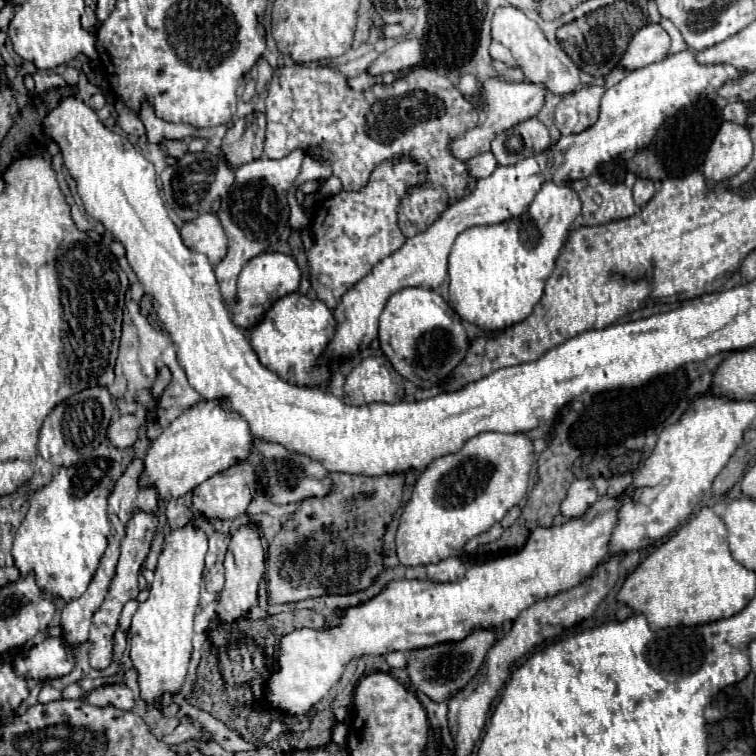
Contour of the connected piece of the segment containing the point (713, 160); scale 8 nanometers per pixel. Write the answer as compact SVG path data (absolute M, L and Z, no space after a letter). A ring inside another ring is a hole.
M730 121L722 123L704 161L704 177L708 189L714 189L718 181L740 173L750 163L750 159L752 141L748 129Z

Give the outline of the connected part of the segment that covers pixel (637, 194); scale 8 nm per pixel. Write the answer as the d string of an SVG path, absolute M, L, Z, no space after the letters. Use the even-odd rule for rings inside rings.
M636 179L636 185L634 185L634 203L636 205L646 205L650 199L652 199L652 195L656 193L656 185L654 185L654 181L650 181L650 179Z

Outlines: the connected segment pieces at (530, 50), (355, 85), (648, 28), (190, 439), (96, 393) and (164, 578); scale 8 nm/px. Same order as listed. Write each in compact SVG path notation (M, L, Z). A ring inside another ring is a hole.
M506 5L506 7L498 7L494 11L494 15L492 15L492 39L500 41L504 47L510 49L510 53L514 55L516 63L520 65L520 69L524 71L528 81L544 83L548 87L548 91L552 91L556 95L572 93L580 85L578 67L570 61L570 57L564 53L564 49L560 45L552 45L544 37L538 23L528 19L518 7Z
M366 69L366 71L362 71L358 77L348 79L348 83L350 83L350 87L352 87L352 89L364 91L364 89L370 89L372 85L376 85L376 83L382 83L382 75L374 77L374 75L370 75L370 73L368 73L368 69Z
M644 25L630 41L622 61L618 63L620 69L634 71L654 61L662 61L670 51L670 37L660 25Z
M202 399L176 417L162 435L150 443L144 457L140 487L154 487L158 497L164 501L182 497L196 485L228 469L232 463L246 459L252 445L254 435L250 433L246 421L230 409L228 399Z
M90 387L72 395L70 399L54 407L52 413L46 417L38 441L40 455L54 467L76 465L82 457L88 457L102 443L102 439L106 437L110 417L112 417L112 397L106 387Z
M174 529L164 539L150 597L140 603L130 625L130 661L138 673L140 699L154 705L162 695L176 695L186 679L192 655L192 619L198 607L208 539L200 529Z

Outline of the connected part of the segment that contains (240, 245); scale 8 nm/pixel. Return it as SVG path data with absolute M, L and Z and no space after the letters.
M294 149L290 155L272 161L272 159L256 159L252 163L240 165L234 175L236 181L230 187L230 193L222 199L222 207L218 211L218 219L224 227L224 233L228 237L228 253L226 257L214 267L216 279L220 283L220 291L226 303L232 303L236 299L236 279L252 257L264 253L270 243L278 241L282 231L288 227L288 189L296 181L300 173L300 165L304 159L302 149Z

